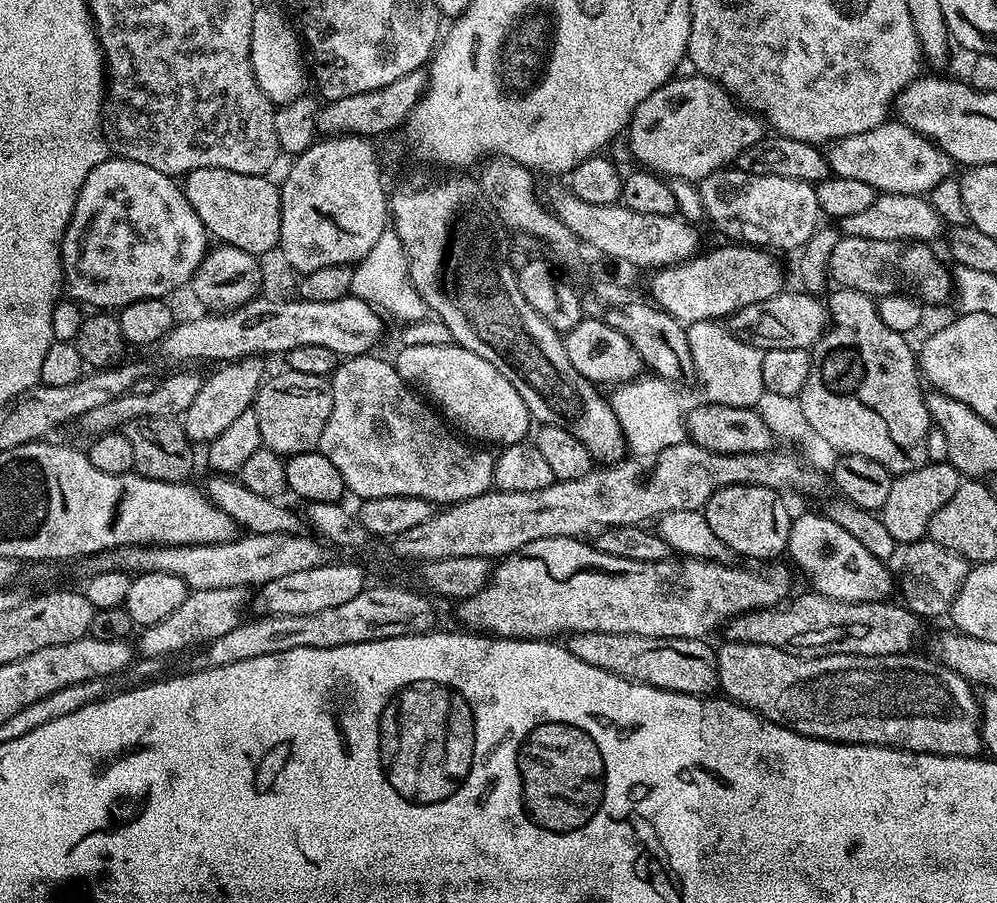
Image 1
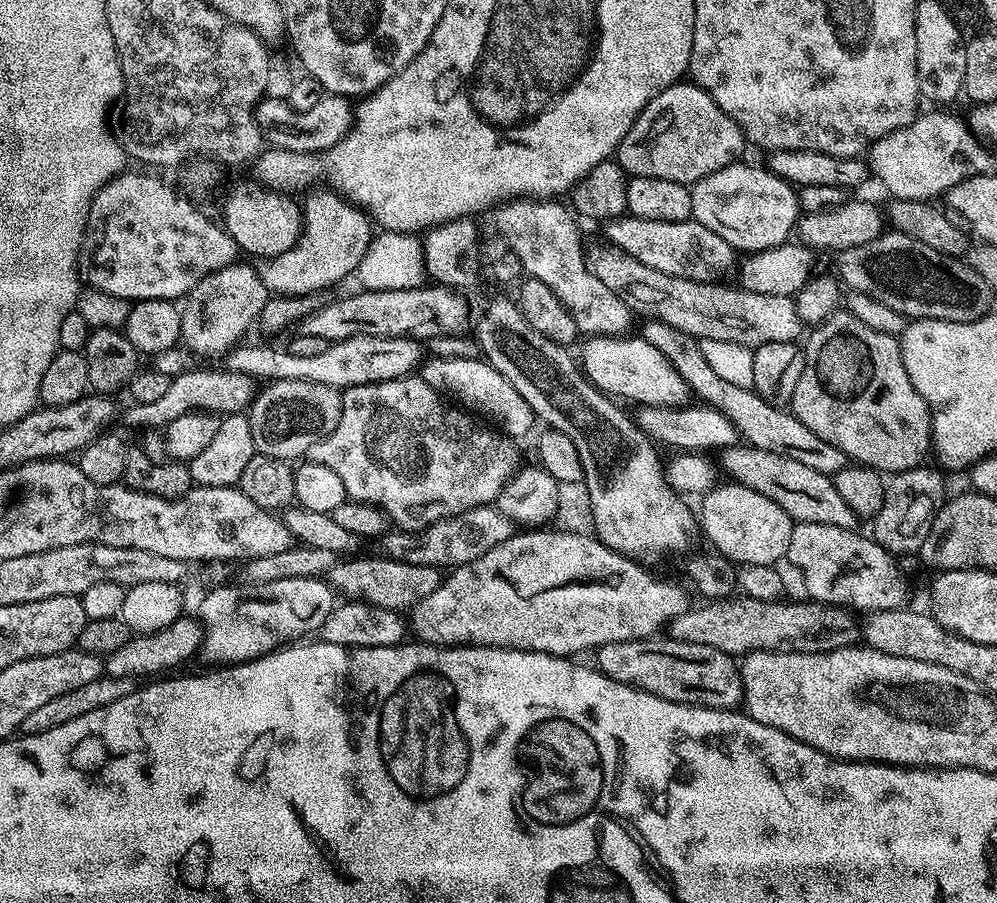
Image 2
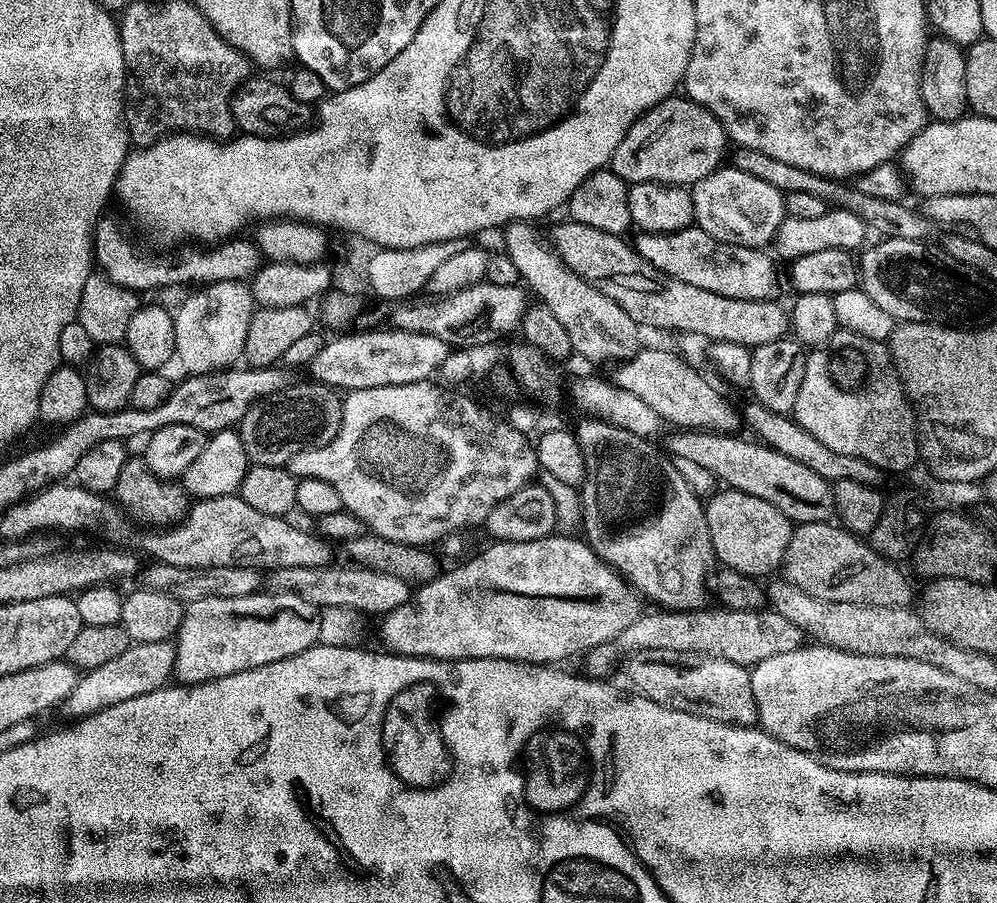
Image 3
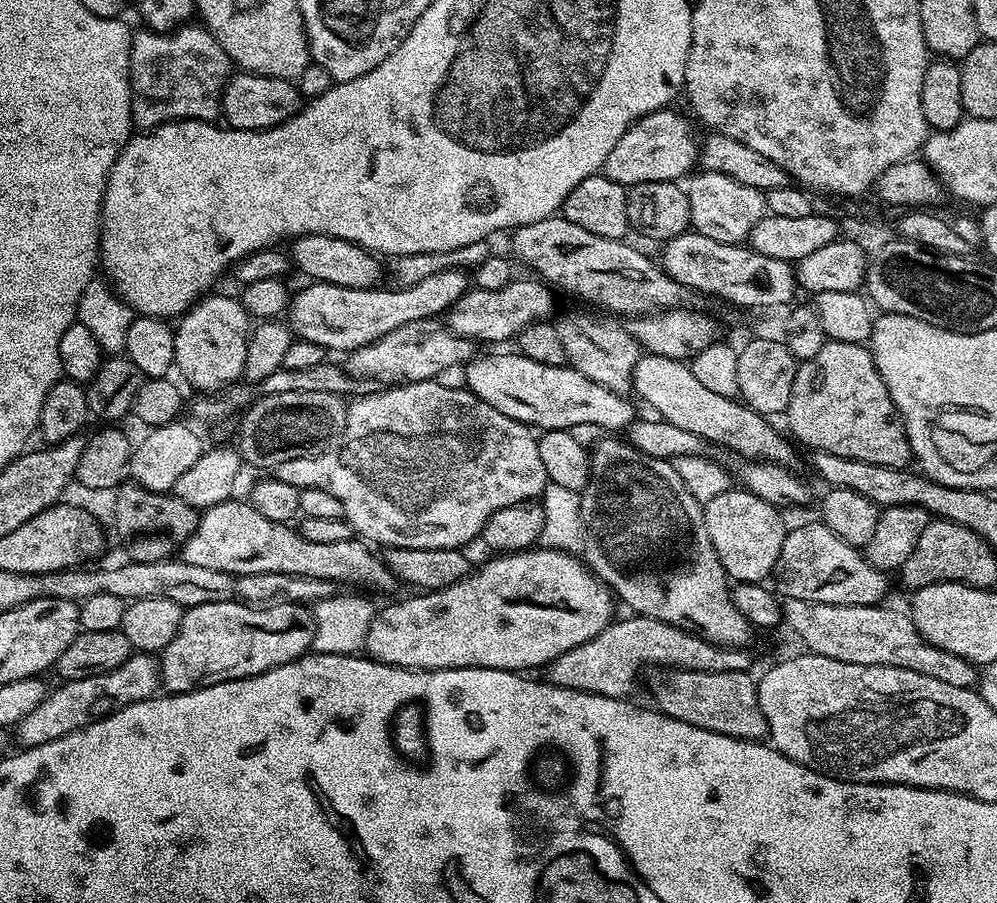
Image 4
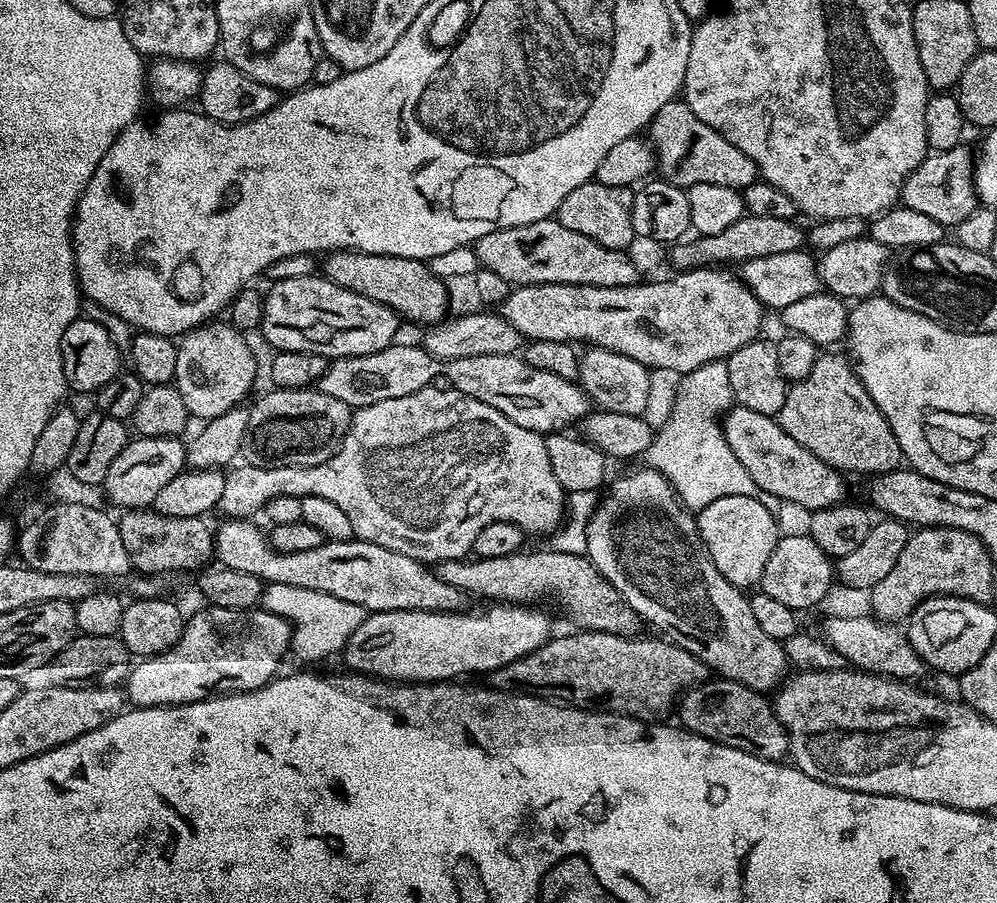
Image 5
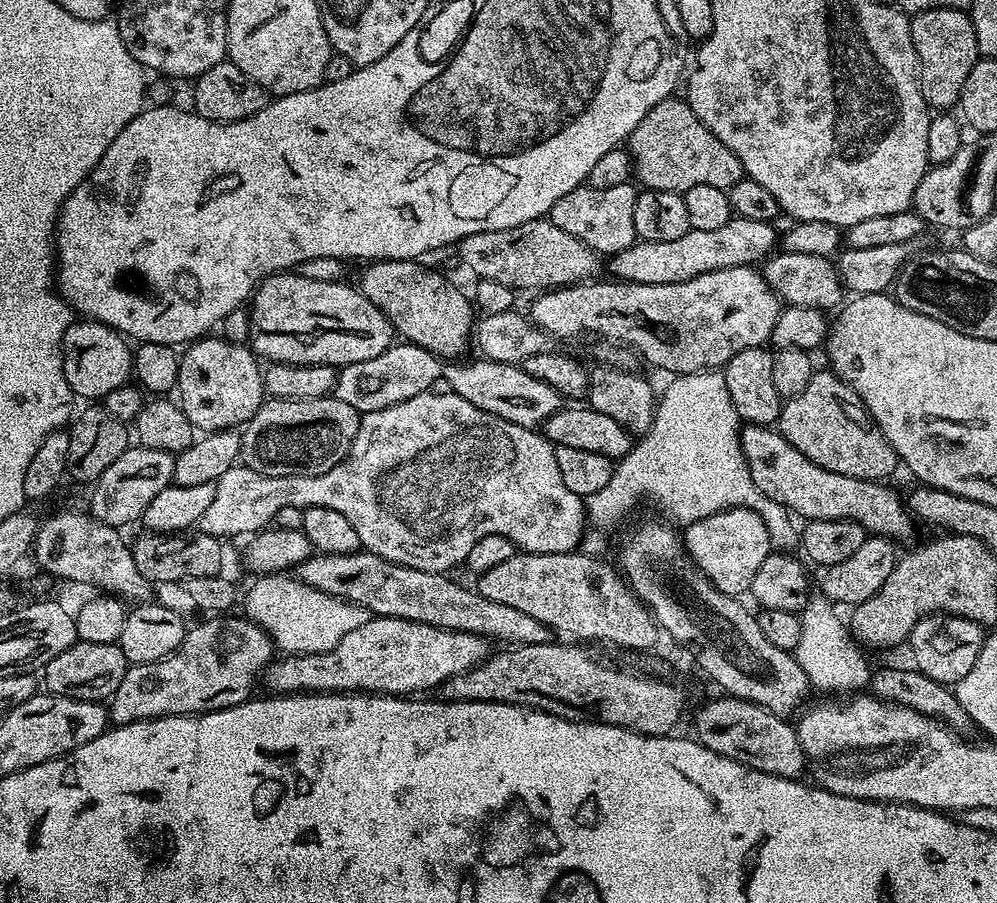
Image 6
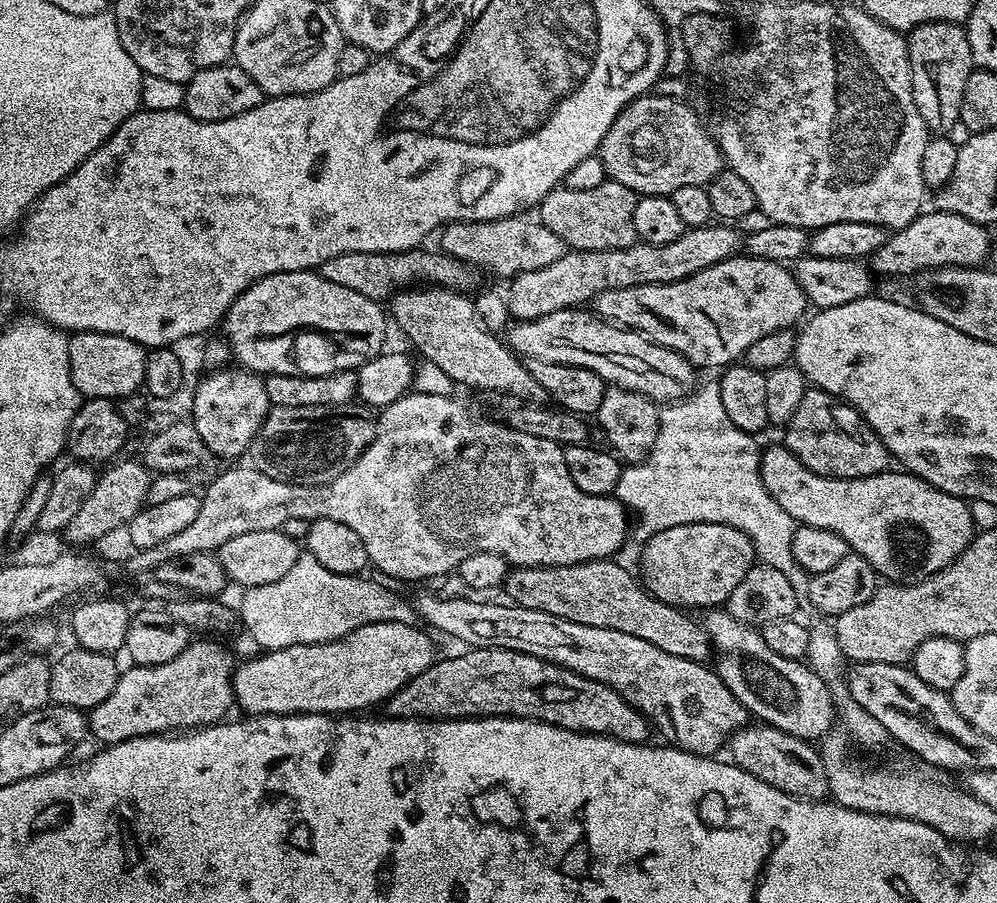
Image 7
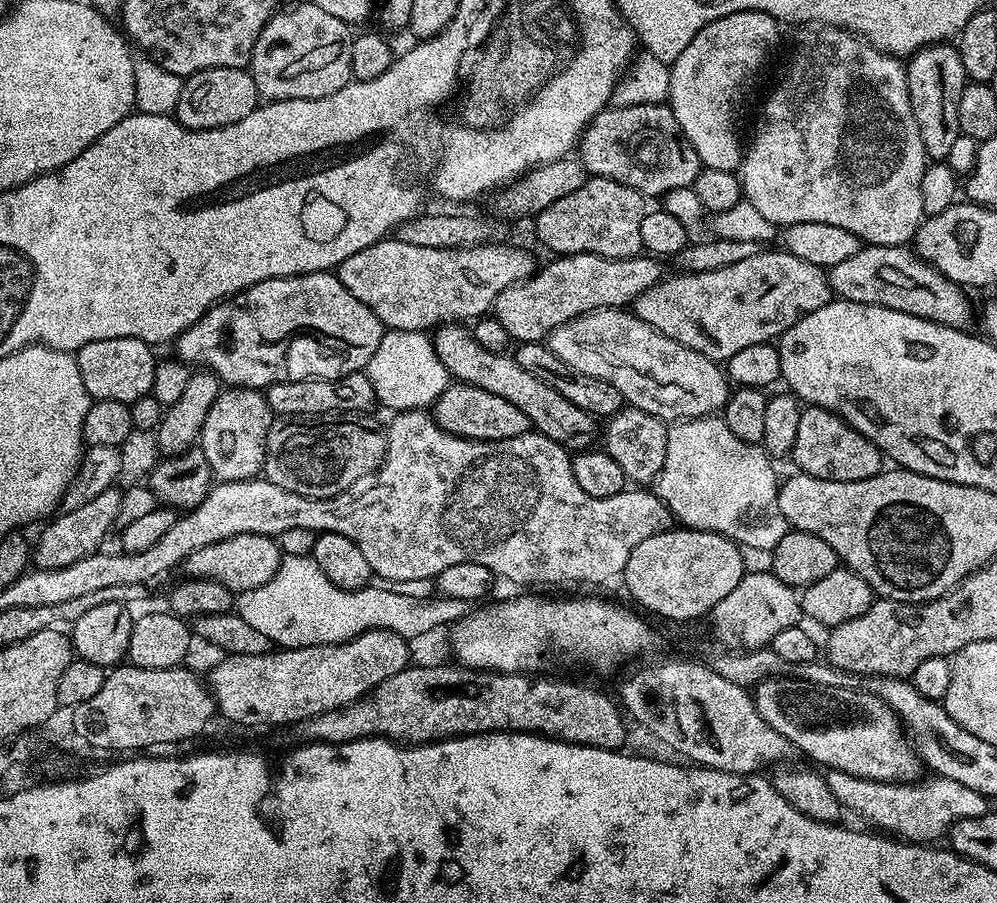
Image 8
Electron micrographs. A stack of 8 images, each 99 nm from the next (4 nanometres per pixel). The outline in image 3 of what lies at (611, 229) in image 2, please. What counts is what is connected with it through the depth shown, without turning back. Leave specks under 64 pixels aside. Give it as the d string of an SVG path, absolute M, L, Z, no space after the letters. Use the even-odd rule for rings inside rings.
M695 226L677 232L637 231L635 235L636 253L662 274L678 278L678 282L687 282L689 286L710 290L710 294L722 294L722 298L743 300L767 300L776 288L773 257L768 257L767 251L722 244Z

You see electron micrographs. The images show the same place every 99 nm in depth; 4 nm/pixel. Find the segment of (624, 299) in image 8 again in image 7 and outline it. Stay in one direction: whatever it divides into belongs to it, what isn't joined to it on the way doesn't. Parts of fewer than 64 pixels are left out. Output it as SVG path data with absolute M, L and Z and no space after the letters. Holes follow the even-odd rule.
M724 222L703 228L689 228L682 238L666 242L666 246L637 242L622 250L565 251L564 256L551 266L511 277L509 284L512 285L506 288L506 295L512 320L519 322L546 318L546 314L554 314L558 310L588 306L598 294L606 290L618 290L622 286L669 284L690 278L718 262L729 260L741 251L741 233L735 228L736 233L732 228L735 227Z

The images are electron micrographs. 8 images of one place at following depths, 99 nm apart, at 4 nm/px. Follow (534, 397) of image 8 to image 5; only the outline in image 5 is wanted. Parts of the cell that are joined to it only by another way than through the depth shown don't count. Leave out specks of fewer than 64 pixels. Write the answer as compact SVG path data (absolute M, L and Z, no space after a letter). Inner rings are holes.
M355 250L329 252L323 260L322 275L325 280L391 308L405 321L413 320L416 324L431 326L445 319L444 295L447 294L449 285L432 273L425 261L401 256L366 254Z

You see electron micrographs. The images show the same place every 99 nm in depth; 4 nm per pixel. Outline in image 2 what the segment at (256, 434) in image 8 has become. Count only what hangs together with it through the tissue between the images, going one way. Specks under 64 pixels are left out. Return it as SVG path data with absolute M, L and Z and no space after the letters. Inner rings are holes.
M237 262L202 278L198 286L188 291L182 304L180 335L183 343L197 357L223 357L245 339L244 331L259 321L262 306L266 306L268 299L269 290L251 263Z

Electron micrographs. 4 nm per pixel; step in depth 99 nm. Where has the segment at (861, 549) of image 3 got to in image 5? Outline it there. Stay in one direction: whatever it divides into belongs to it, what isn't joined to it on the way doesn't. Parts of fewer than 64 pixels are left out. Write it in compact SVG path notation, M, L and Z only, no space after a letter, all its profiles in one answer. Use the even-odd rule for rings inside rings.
M807 534L801 536L784 536L777 539L774 554L770 554L770 562L766 562L766 570L762 570L759 591L770 594L778 602L797 610L812 608L820 604L828 596L834 582L834 560L818 546Z

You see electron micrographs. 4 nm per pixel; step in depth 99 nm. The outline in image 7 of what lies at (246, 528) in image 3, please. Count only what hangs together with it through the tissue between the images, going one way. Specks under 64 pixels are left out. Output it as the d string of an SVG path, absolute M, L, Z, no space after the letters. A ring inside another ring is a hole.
M420 592L414 599L414 607L417 617L429 629L437 628L440 632L445 632L448 636L453 636L456 640L461 640L464 646L468 648L501 648L502 650L518 650L518 654L530 654L534 658L542 658L546 662L554 662L563 668L574 670L578 674L582 674L591 680L602 682L606 686L610 686L618 694L622 694L622 698L626 698L632 706L639 710L642 715L648 719L649 725L653 729L656 728L665 736L669 745L682 749L684 752L693 752L699 756L715 757L720 747L727 745L734 733L740 728L745 727L749 723L750 713L742 706L742 702L738 702L738 698L734 694L730 694L730 690L726 686L726 682L722 682L722 678L707 663L699 664L690 658L678 658L678 654L666 654L666 650L658 650L658 646L650 646L650 642L646 642L643 638L634 638L634 634L622 634L622 630L606 630L602 626L582 626L582 622L570 622L570 618L558 618L558 614L546 614L546 610L530 610L524 608L520 604L511 602L503 602L504 604L495 604L494 601L488 600L492 598L473 598L468 596L448 596L443 600L440 596L435 596L432 592Z

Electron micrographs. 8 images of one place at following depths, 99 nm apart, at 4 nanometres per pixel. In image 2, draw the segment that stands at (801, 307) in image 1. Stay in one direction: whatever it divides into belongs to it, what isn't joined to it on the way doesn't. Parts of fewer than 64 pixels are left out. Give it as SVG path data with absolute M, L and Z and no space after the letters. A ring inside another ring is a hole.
M600 242L597 248L589 247L586 255L588 267L606 286L606 290L613 292L628 307L629 312L640 318L666 322L666 326L674 326L674 330L682 330L682 334L692 336L695 340L734 342L738 346L746 346L755 350L758 346L766 346L766 342L796 342L801 339L802 321L798 318L798 310L793 297L754 294L739 286L724 289L719 288L721 285L716 282L701 282L667 276L658 270L650 270L650 266L642 266L638 258L630 258L630 254L612 247L607 242Z

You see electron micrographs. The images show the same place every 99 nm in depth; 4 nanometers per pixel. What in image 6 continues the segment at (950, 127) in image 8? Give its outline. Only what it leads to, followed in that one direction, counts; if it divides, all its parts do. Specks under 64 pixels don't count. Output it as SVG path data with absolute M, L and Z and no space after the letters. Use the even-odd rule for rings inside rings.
M931 8L911 17L912 41L922 98L932 110L952 110L960 103L962 82L981 59L971 15L963 8Z

